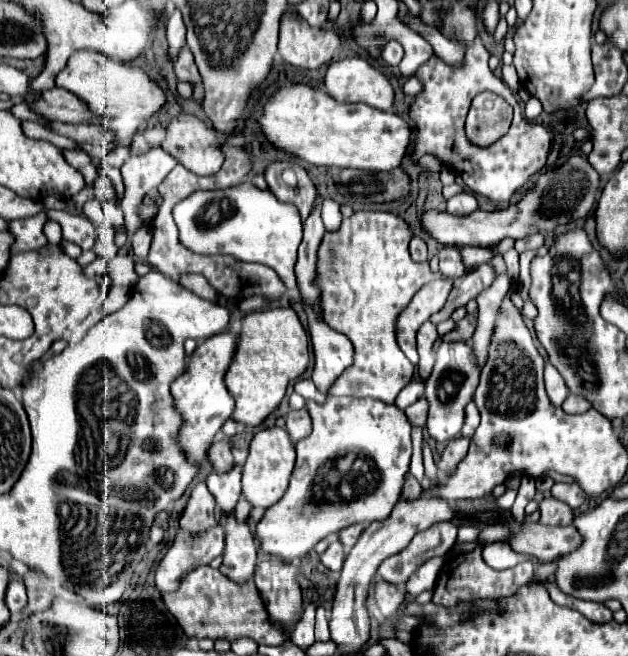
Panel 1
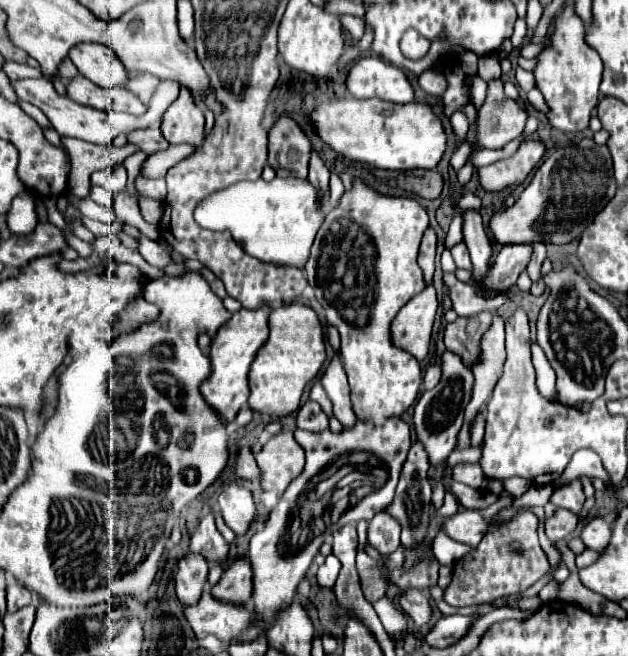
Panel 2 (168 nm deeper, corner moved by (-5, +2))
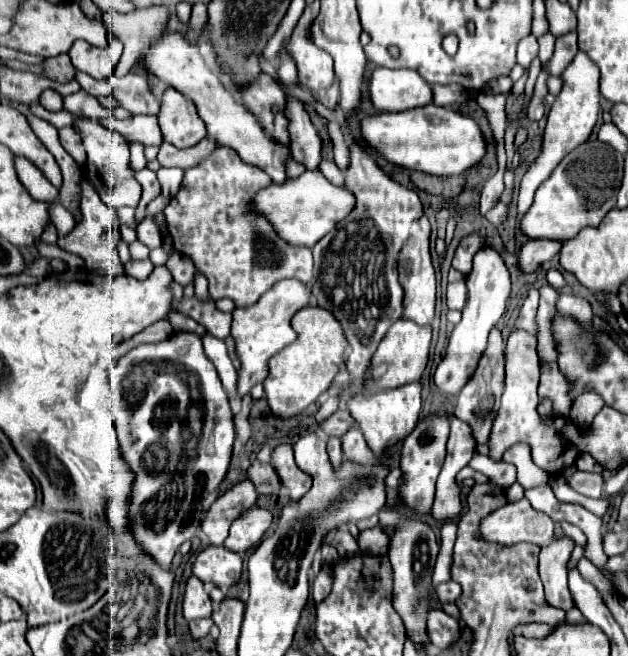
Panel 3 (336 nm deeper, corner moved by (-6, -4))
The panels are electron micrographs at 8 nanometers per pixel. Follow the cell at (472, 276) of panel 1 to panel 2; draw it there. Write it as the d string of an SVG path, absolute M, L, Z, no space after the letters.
M510 244L504 246L498 254L494 264L490 266L490 274L486 274L486 286L494 286L494 290L506 292L516 284L518 274L526 268L530 260L530 246Z

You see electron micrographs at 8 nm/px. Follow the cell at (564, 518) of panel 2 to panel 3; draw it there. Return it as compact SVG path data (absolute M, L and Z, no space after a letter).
M563 538L543 546L539 554L539 574L545 586L547 602L563 610L571 610L575 606L567 588L567 562L573 548L575 542L571 538Z

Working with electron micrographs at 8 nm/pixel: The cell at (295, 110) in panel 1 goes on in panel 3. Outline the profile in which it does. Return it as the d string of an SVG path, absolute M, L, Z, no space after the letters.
M427 104L405 112L381 112L361 122L361 138L375 146L385 160L421 170L433 176L459 176L479 164L487 152L487 142L479 124L453 108Z

